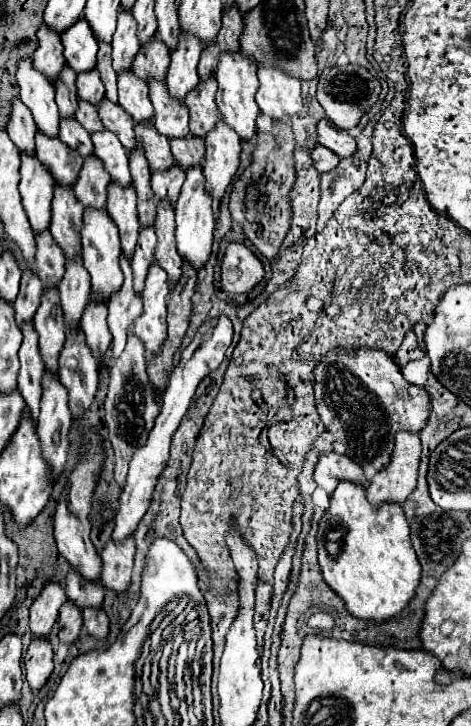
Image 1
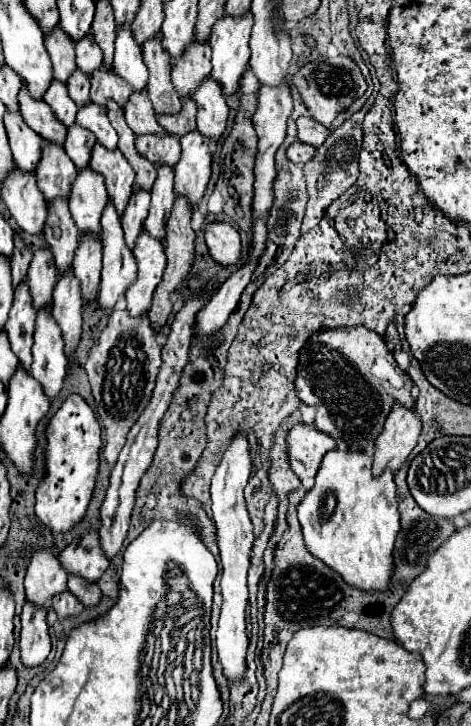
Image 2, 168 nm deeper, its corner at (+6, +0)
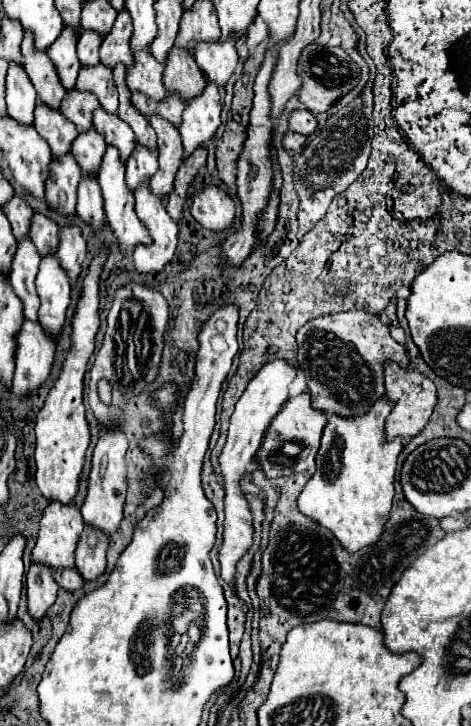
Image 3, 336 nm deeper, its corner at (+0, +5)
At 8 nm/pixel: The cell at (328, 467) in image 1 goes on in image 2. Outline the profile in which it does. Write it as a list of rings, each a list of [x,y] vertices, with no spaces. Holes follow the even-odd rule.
[[[306,422],[294,424],[286,434],[288,464],[300,480],[306,476],[316,476],[320,458],[334,448],[336,442],[328,434],[316,430],[312,424]]]

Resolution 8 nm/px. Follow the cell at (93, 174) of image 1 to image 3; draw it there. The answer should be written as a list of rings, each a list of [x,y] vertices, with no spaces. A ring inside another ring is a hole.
[[[72,89],[66,93],[60,111],[64,113],[66,119],[70,119],[78,133],[86,133],[86,129],[92,129],[92,119],[94,119],[94,109],[98,109],[100,103],[92,93],[82,93],[78,89]]]

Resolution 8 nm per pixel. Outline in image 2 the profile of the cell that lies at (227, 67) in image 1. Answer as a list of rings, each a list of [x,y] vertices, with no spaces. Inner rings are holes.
[[[252,12],[230,16],[224,14],[210,34],[212,46],[212,78],[224,86],[224,94],[236,92],[240,78],[250,60],[250,28],[254,24]]]

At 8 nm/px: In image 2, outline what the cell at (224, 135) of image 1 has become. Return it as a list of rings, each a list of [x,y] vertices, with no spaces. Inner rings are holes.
[[[206,76],[192,98],[198,104],[198,130],[204,130],[208,138],[218,140],[226,130],[228,118],[228,106],[222,86],[212,76]]]

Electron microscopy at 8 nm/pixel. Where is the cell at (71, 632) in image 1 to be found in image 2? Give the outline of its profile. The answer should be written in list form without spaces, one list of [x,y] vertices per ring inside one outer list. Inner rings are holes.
[[[64,590],[64,592],[60,592],[60,594],[56,594],[52,598],[52,608],[56,610],[58,618],[64,620],[66,616],[72,616],[72,614],[82,612],[84,606],[82,606],[82,602],[70,590]]]

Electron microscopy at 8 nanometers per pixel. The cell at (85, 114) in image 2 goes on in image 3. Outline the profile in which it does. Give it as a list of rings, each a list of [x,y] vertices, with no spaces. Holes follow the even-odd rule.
[[[98,63],[96,67],[82,67],[76,87],[84,93],[94,93],[106,113],[118,113],[118,91],[112,81],[112,69]]]

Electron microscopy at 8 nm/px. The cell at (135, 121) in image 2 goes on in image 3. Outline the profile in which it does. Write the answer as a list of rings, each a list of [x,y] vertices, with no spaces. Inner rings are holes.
[[[150,49],[134,53],[134,67],[128,71],[126,83],[130,91],[140,91],[154,101],[162,101],[166,91],[162,87],[164,67],[152,57]]]

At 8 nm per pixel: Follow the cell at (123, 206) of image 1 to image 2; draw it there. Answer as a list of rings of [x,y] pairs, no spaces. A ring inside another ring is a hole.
[[[96,142],[92,148],[90,166],[92,166],[92,170],[104,174],[106,190],[108,190],[110,198],[116,202],[118,214],[122,214],[128,204],[128,198],[132,194],[132,186],[134,186],[132,166],[128,164],[128,160],[124,158],[124,154],[118,148],[108,150],[100,142]]]

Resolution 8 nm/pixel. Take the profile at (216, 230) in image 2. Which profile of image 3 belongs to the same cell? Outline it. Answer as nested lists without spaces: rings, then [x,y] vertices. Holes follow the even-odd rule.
[[[218,187],[196,193],[190,213],[208,231],[230,231],[234,227],[234,201]]]

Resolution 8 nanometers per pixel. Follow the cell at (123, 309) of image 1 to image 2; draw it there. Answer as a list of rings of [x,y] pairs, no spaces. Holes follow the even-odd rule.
[[[108,198],[102,214],[102,246],[104,246],[104,260],[102,260],[102,280],[100,280],[100,304],[104,308],[112,308],[116,300],[124,294],[128,284],[136,280],[136,258],[132,250],[124,242],[124,232],[118,220],[118,212],[114,202]]]

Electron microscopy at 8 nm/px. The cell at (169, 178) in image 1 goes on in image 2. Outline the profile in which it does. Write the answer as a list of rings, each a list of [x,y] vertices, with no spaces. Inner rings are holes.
[[[168,132],[164,136],[158,134],[136,136],[136,148],[154,164],[166,162],[168,166],[174,166],[180,158],[180,140]]]

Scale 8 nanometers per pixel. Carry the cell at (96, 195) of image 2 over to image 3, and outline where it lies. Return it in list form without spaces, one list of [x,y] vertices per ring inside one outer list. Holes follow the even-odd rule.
[[[90,129],[84,135],[78,135],[72,145],[72,153],[74,153],[74,159],[78,161],[80,169],[84,173],[90,173],[92,177],[98,175],[104,151],[106,151],[106,143],[104,143],[102,135],[96,133],[94,129]]]

